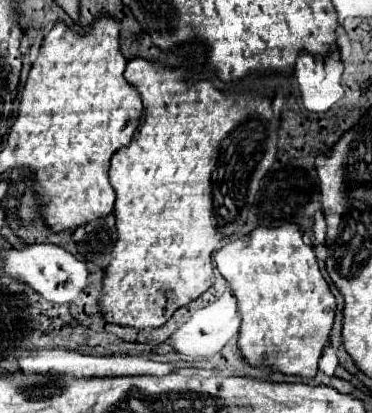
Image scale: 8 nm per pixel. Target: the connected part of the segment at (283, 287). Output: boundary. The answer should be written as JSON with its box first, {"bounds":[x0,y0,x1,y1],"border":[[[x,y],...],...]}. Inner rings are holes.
{"bounds":[214,223,336,377],"border":[[[284,223],[280,227],[254,227],[248,235],[228,241],[220,251],[216,251],[214,261],[238,299],[238,311],[242,317],[238,347],[246,361],[254,367],[266,365],[286,375],[314,377],[318,371],[318,359],[334,323],[336,299],[328,281],[320,273],[314,249],[302,241],[300,227],[296,223]]]}

